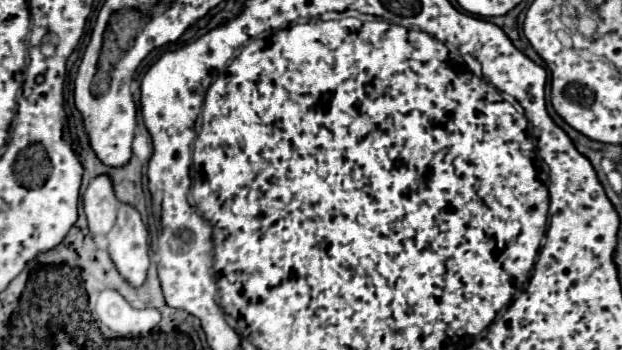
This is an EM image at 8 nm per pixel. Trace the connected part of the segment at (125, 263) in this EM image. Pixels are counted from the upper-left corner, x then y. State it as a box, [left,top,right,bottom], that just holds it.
[107,204,149,288]

